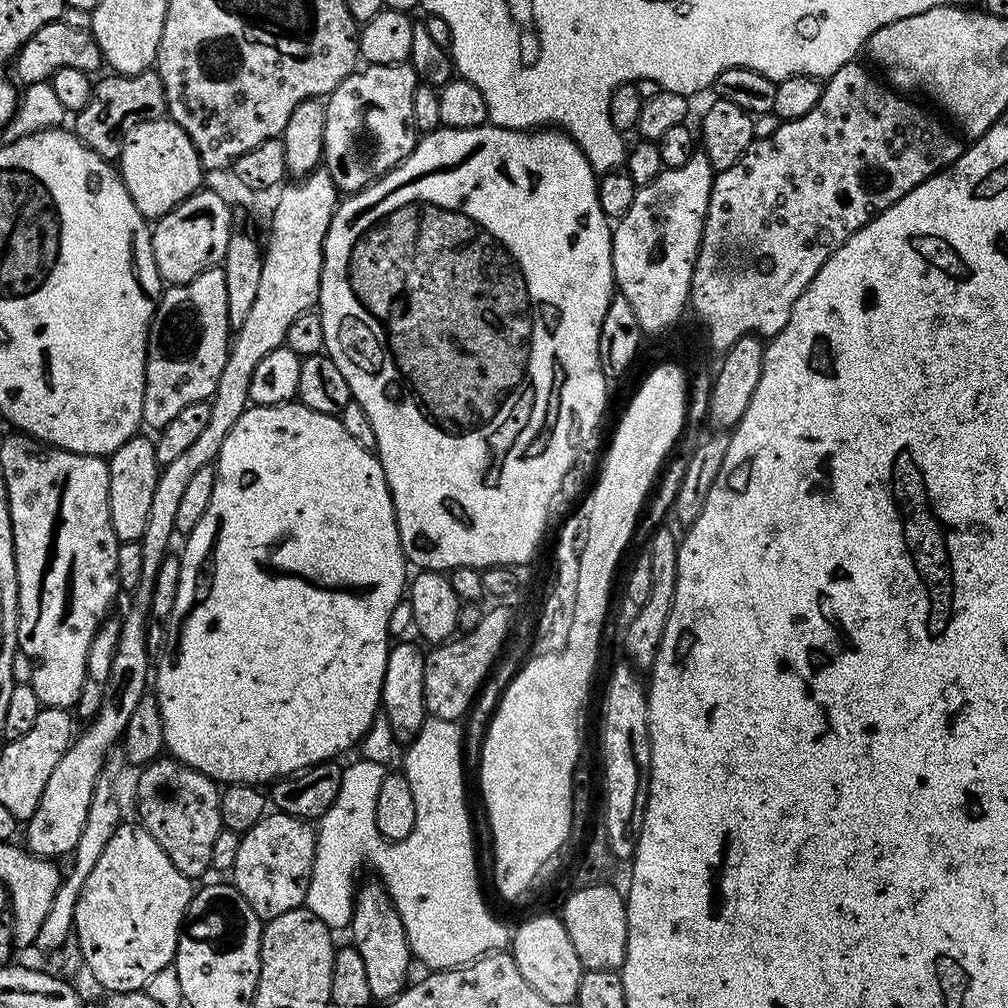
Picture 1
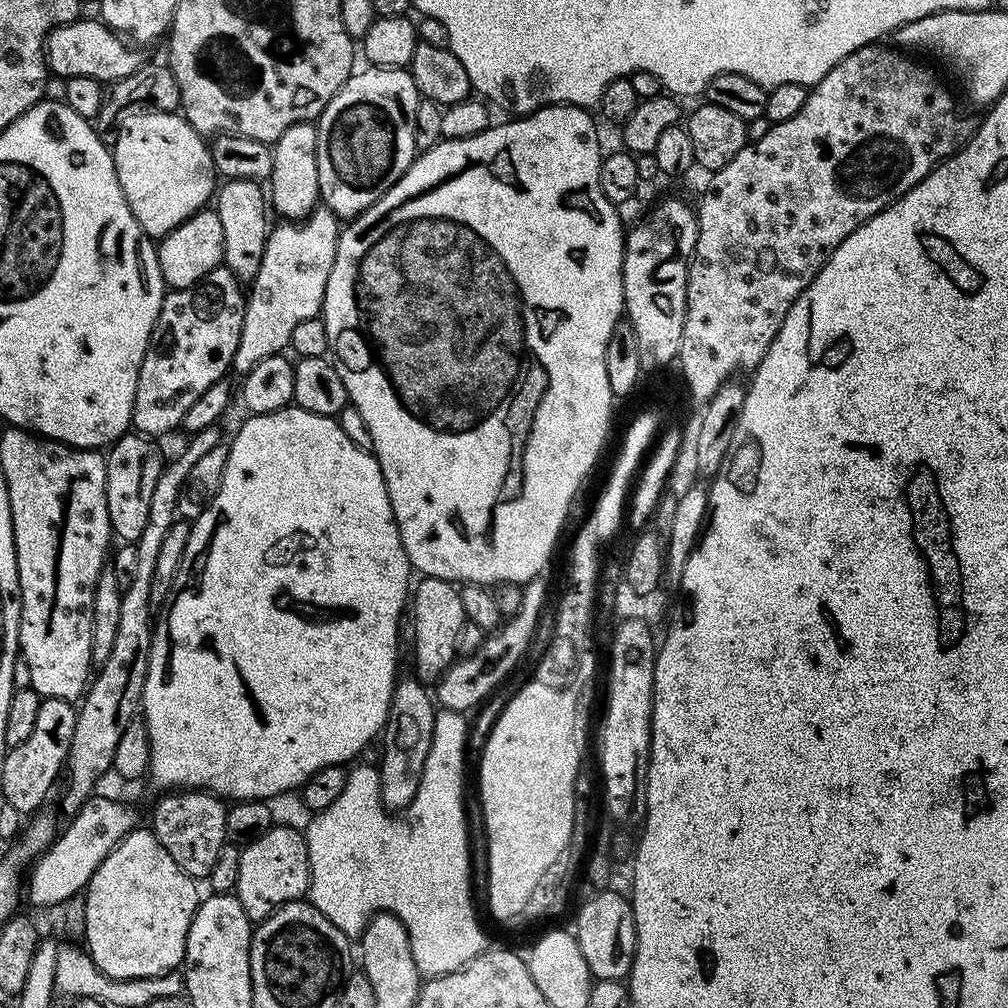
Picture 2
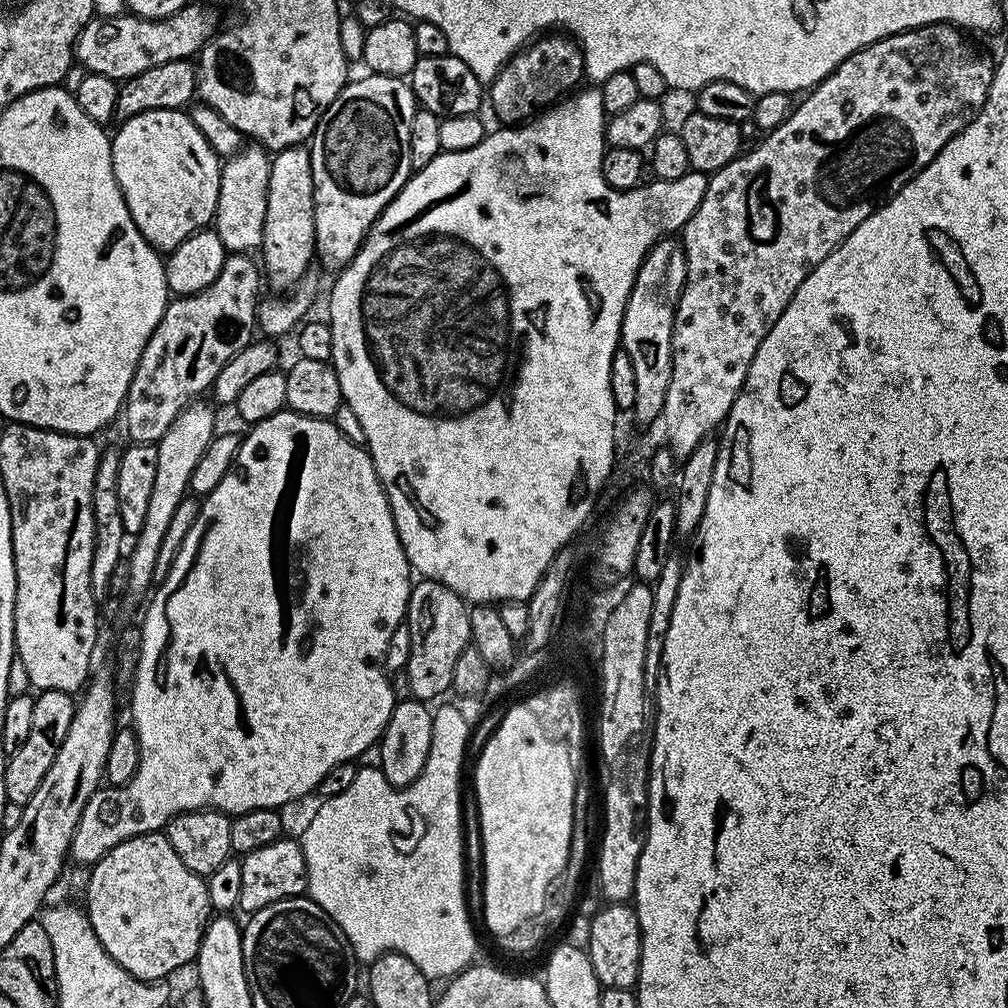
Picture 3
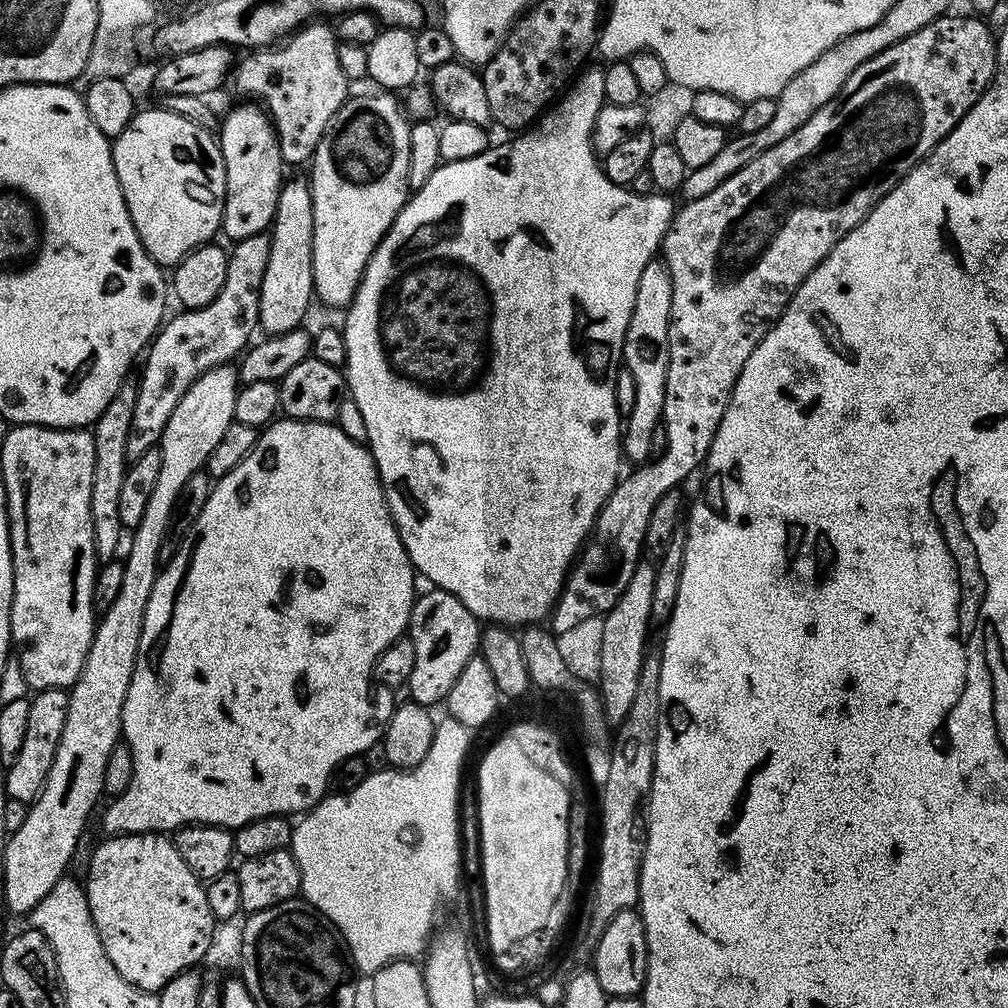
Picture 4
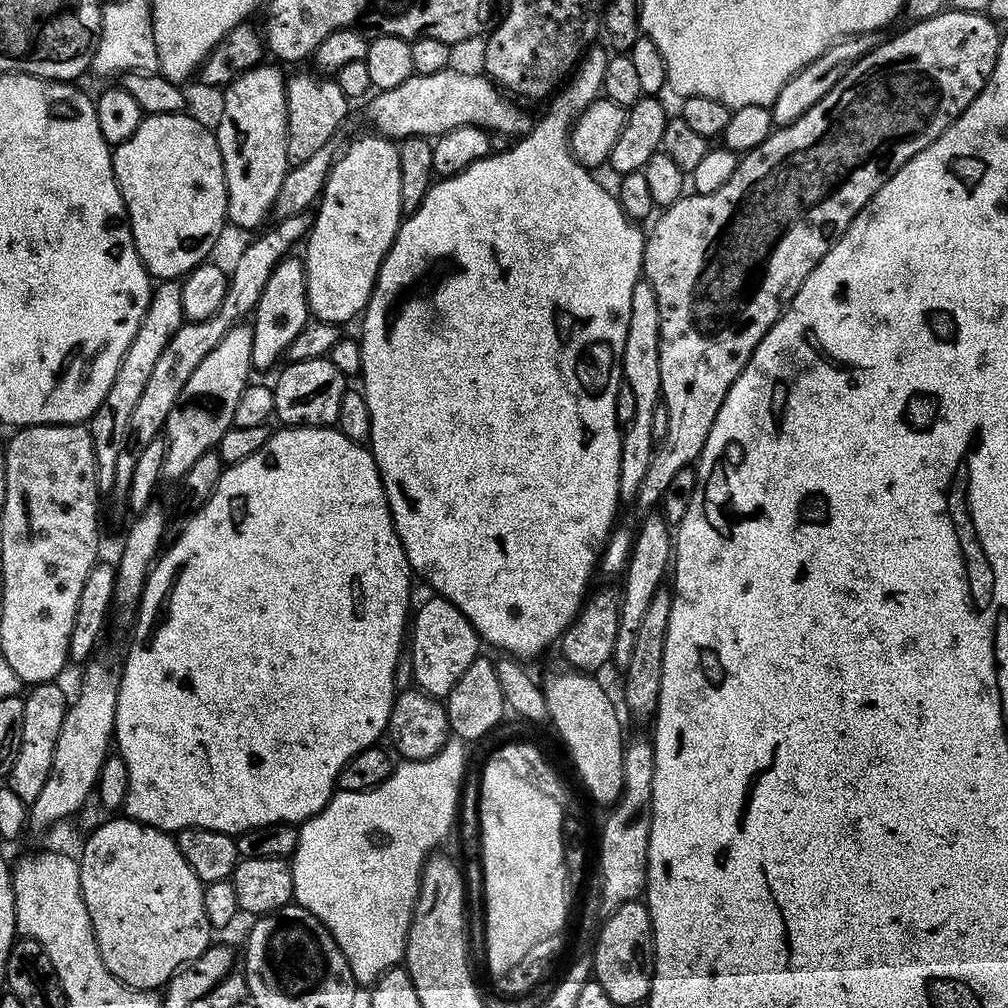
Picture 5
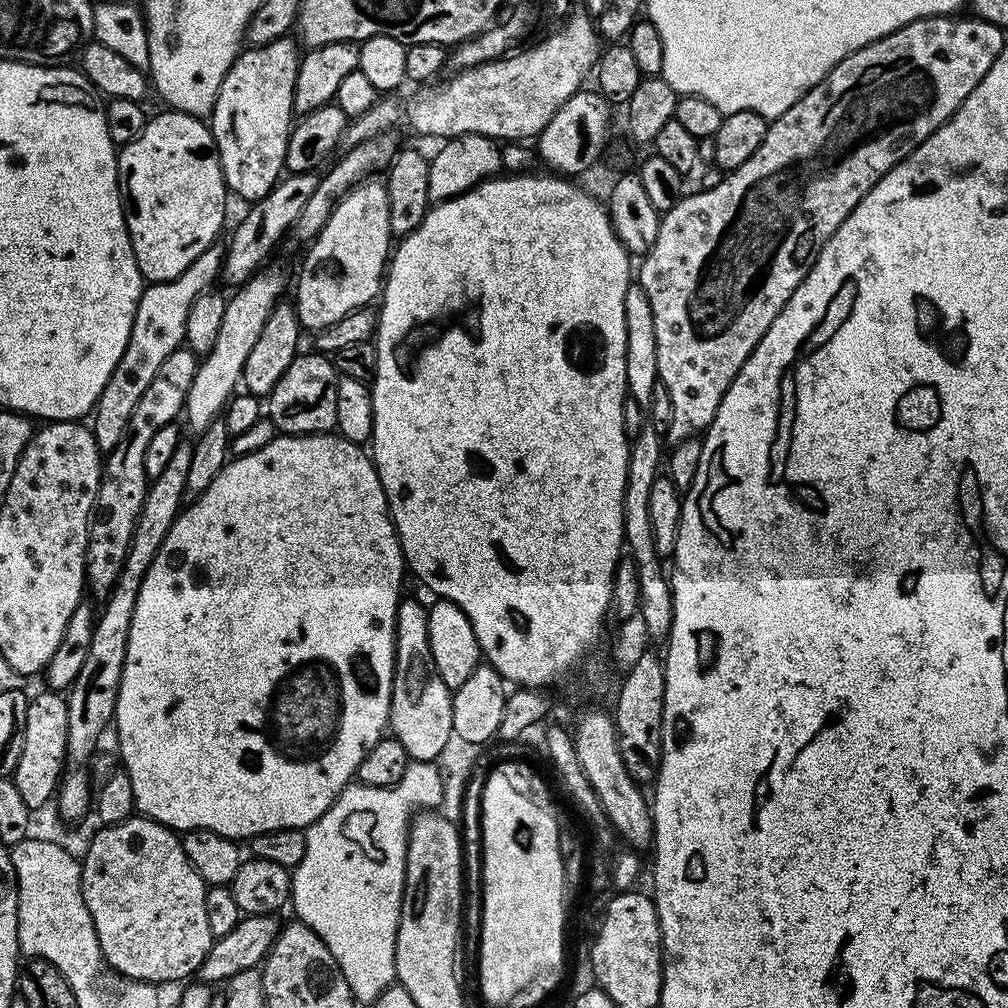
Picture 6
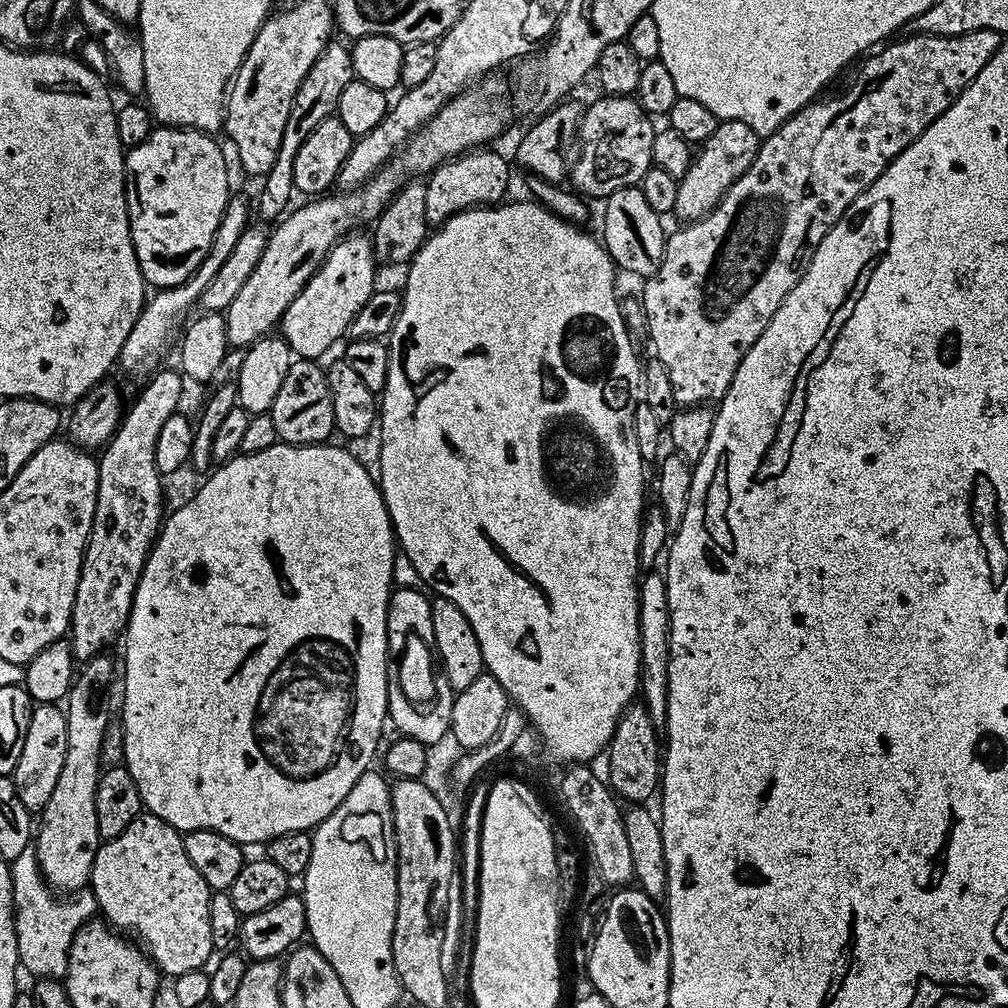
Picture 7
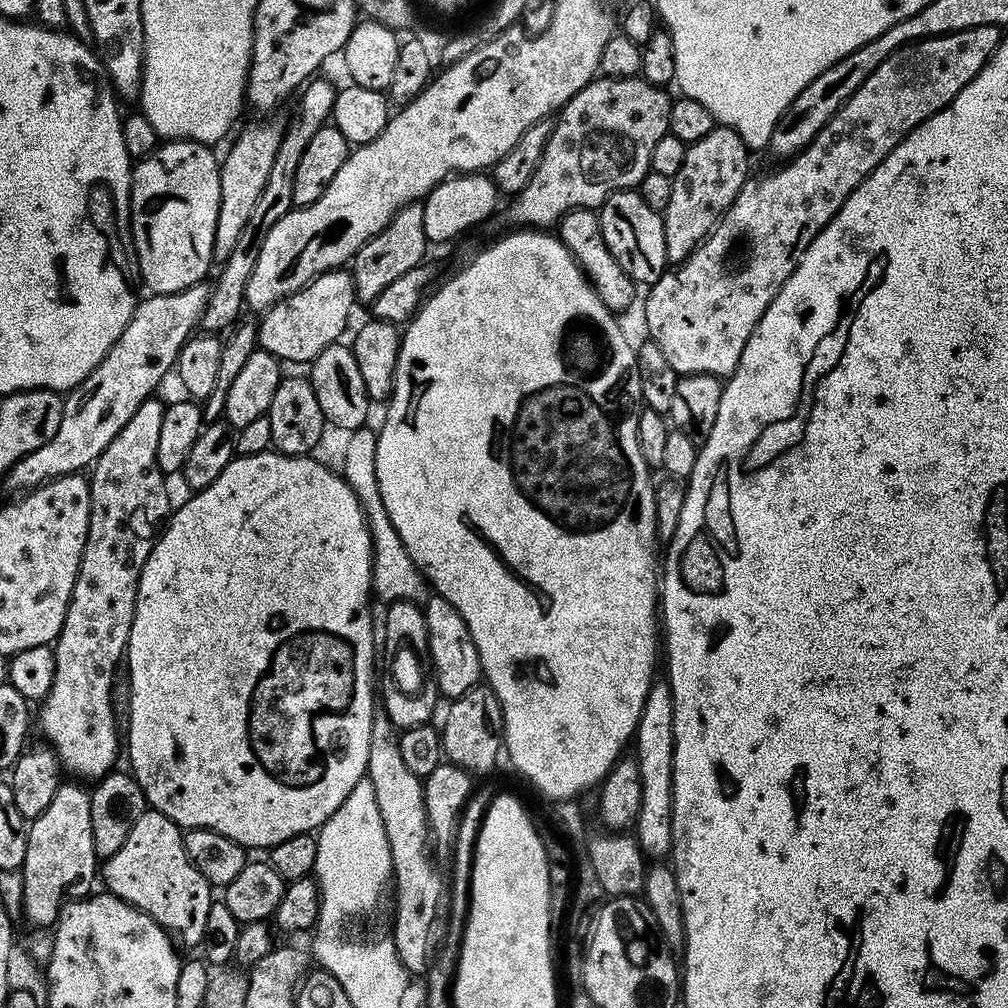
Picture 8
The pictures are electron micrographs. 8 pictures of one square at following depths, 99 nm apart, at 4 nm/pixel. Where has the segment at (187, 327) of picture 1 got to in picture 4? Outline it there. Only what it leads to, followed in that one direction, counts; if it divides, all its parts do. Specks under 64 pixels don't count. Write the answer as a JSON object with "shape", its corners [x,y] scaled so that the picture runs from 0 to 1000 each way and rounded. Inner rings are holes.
{"shape":[[[257,230],[248,236],[233,239],[229,245],[224,280],[216,296],[212,296],[208,304],[176,309],[176,313],[171,318],[168,316],[156,328],[145,346],[143,366],[135,381],[129,435],[125,438],[128,457],[139,455],[144,448],[158,441],[159,433],[165,427],[165,419],[169,419],[169,411],[173,411],[173,403],[177,403],[181,391],[188,387],[190,380],[201,369],[233,358],[247,344],[251,336],[250,328],[255,328],[258,319],[256,296],[260,272],[264,272],[264,256],[268,252],[268,233],[266,230]]]}

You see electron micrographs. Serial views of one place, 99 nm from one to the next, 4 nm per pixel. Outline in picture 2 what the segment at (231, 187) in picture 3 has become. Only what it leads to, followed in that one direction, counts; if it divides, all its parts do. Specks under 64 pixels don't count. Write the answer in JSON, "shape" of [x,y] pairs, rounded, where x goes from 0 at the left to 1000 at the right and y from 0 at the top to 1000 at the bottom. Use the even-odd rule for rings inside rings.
{"shape":[[[227,179],[219,182],[212,194],[212,208],[220,220],[221,265],[227,266],[235,278],[249,280],[256,272],[256,264],[260,264],[260,252],[264,252],[264,240],[268,229],[263,188],[253,179]]]}

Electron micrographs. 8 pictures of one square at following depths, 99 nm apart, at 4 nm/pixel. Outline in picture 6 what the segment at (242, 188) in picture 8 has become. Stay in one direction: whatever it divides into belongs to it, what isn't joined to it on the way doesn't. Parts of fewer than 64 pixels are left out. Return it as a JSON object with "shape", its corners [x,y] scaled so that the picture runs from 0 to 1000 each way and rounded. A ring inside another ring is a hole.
{"shape":[[[221,241],[209,242],[175,278],[157,278],[148,281],[139,291],[135,301],[133,319],[129,323],[129,335],[125,339],[125,347],[121,347],[121,355],[117,355],[117,363],[109,371],[105,383],[93,398],[95,414],[89,418],[91,434],[99,443],[100,449],[106,450],[118,442],[127,429],[127,417],[131,413],[133,403],[137,403],[137,395],[145,391],[149,379],[153,379],[153,371],[184,340],[185,315],[188,315],[188,304],[192,304],[199,292],[207,289],[210,282],[220,274],[222,264]]]}

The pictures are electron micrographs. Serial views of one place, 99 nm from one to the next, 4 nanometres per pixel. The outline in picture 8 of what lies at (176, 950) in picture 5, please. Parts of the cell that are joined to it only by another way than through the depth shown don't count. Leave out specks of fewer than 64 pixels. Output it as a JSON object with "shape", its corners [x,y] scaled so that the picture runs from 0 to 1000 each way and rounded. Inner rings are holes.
{"shape":[[[144,804],[129,819],[129,828],[121,840],[101,857],[101,877],[110,888],[144,905],[178,936],[190,940],[201,938],[204,907],[212,895],[212,882],[196,867],[183,838],[183,825],[165,808]]]}

